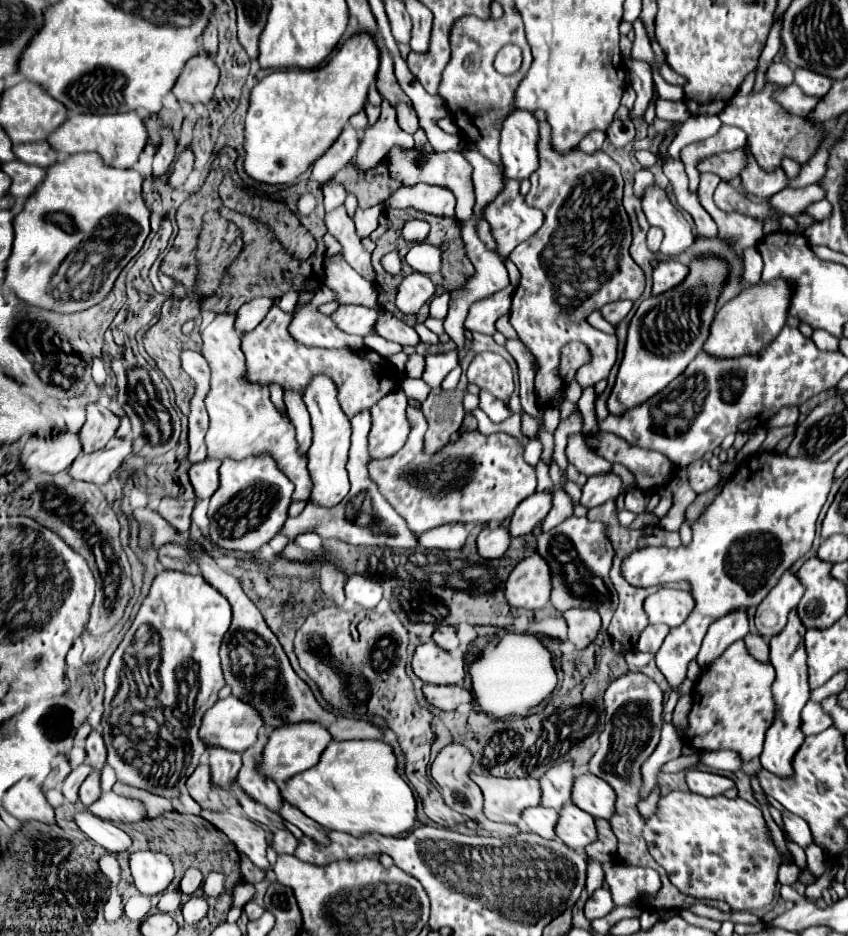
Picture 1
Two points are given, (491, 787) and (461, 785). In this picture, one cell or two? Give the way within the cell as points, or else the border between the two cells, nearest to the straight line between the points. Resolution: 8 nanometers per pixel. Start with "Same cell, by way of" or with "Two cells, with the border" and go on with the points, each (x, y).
Two cells, with the border (471, 773), (469, 777), (473, 780), (473, 783), (477, 784), (477, 787), (480, 787), (480, 790), (483, 794), (483, 815)

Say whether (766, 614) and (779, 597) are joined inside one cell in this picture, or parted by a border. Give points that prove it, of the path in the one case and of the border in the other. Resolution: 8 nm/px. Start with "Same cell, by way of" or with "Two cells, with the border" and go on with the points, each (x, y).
Same cell, by way of (771, 606)

